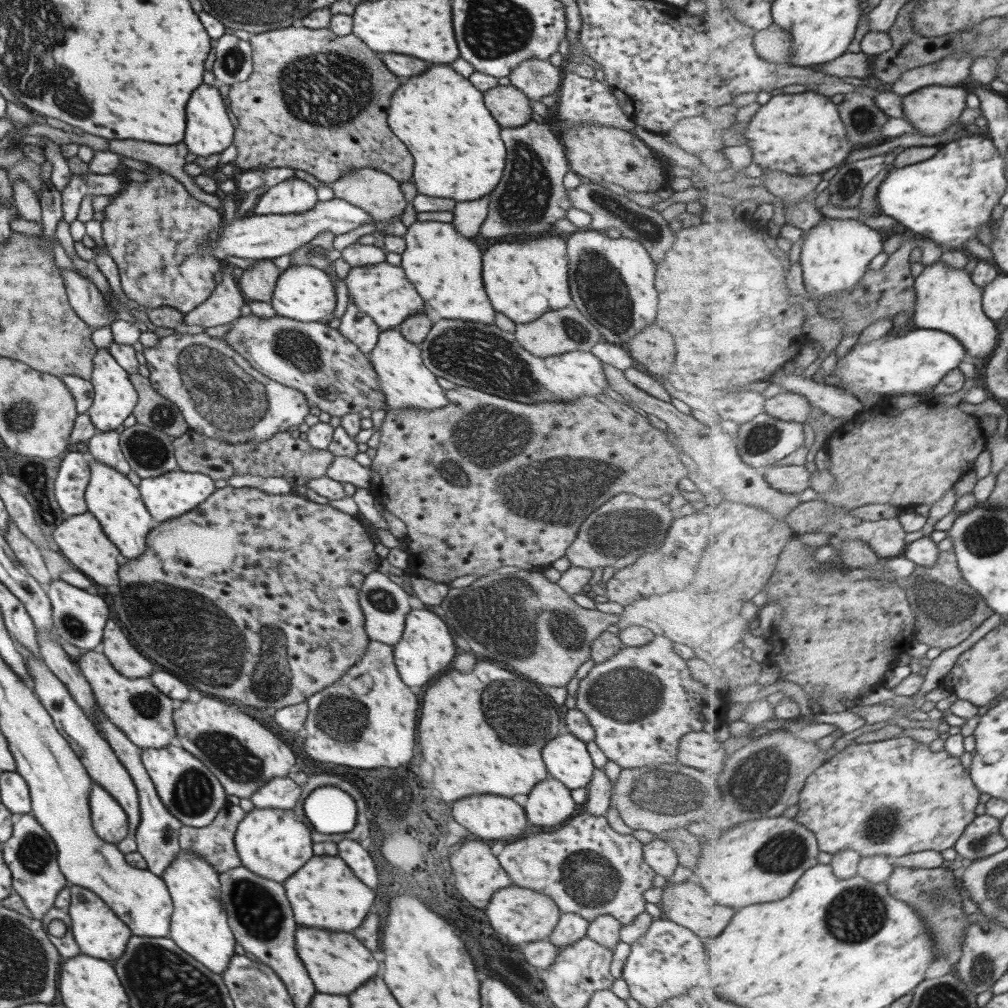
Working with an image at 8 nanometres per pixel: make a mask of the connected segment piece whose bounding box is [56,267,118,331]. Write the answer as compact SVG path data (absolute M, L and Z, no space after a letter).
M56 269L64 280L68 303L75 315L92 331L109 327L117 321L117 314L111 314L99 290L87 278L67 269Z

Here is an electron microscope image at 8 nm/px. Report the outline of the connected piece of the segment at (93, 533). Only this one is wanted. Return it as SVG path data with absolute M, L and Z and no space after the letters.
M89 511L77 516L71 516L61 522L52 534L52 546L65 559L67 559L76 570L81 570L87 578L95 584L101 584L106 589L116 589L118 584L117 555L118 550L107 540L97 520Z

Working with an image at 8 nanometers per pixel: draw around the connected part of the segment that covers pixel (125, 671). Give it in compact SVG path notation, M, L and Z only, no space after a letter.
M110 619L105 621L98 650L125 678L147 677L153 670L153 664L129 644L125 634Z

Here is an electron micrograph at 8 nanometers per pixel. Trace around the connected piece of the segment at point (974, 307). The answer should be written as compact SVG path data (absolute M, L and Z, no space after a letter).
M941 261L927 265L916 278L916 328L941 330L961 341L968 352L967 358L979 357L987 361L998 348L1001 338L995 322L987 316L983 306L984 288L974 283L972 275L962 268L953 268Z

